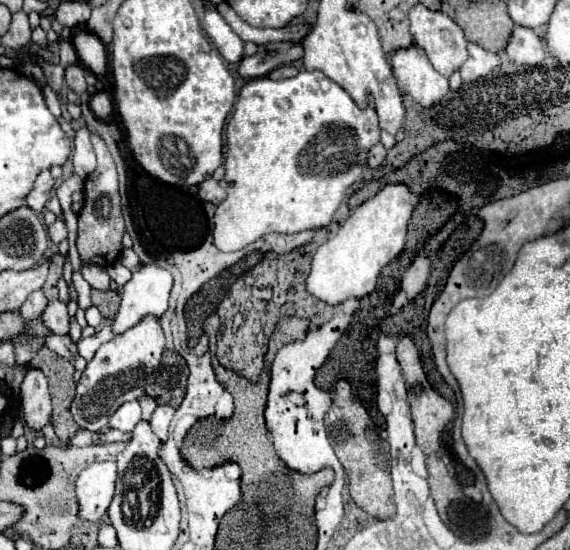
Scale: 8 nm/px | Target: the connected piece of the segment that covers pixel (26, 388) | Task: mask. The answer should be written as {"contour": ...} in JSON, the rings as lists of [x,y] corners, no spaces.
{"contour":[[[27,369],[25,379],[21,383],[21,401],[23,401],[23,417],[29,429],[41,431],[51,423],[51,395],[47,389],[47,379],[39,369]]]}

